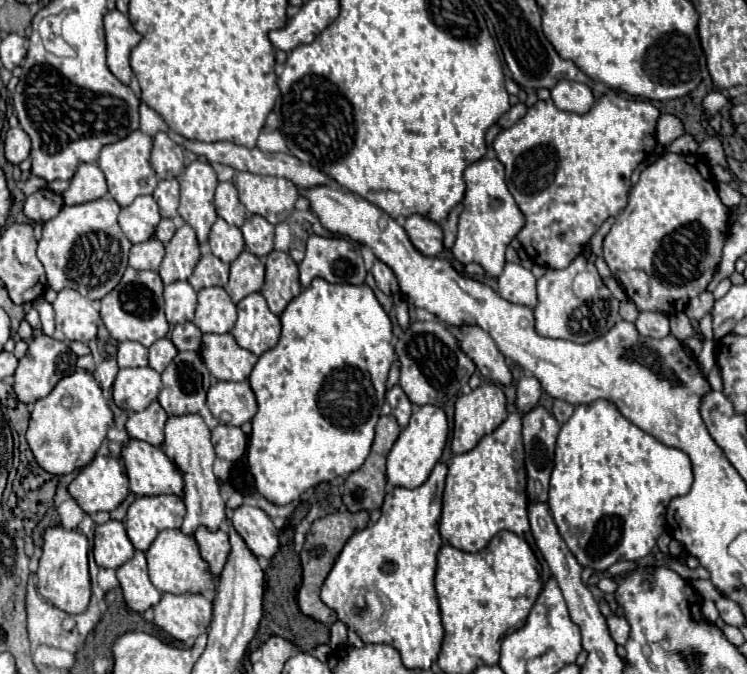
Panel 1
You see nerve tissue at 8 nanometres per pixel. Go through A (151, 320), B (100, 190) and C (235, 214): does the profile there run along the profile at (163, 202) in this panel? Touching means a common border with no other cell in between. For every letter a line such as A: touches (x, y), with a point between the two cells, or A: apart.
A: apart
B: apart
C: apart

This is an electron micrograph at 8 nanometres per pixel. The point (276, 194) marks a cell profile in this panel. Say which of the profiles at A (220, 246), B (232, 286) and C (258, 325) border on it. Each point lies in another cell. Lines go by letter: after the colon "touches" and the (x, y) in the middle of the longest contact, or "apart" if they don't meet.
A: apart
B: apart
C: apart

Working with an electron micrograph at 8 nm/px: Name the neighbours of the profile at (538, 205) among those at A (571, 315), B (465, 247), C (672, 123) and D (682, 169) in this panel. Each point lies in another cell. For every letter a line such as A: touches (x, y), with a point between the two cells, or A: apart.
A: touches (566, 266)
B: touches (511, 194)
C: touches (655, 130)
D: touches (627, 201)

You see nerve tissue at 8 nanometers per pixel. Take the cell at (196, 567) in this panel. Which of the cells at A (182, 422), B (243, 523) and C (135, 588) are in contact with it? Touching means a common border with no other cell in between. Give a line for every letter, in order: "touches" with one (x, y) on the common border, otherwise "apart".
A: touches (185, 533)
B: apart
C: touches (148, 575)

